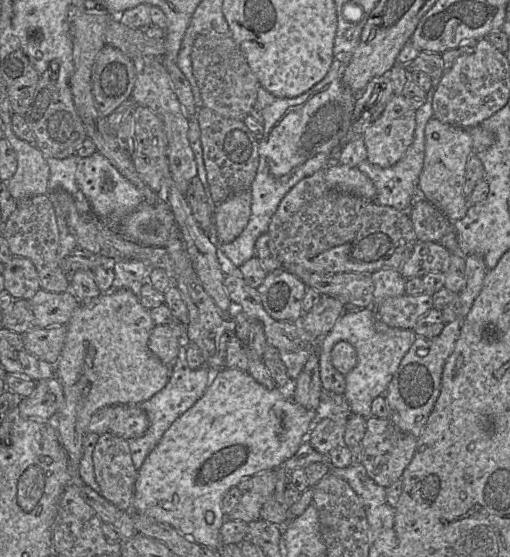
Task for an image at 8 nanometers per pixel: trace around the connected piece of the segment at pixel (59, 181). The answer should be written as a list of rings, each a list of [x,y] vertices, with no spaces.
[[[74,154],[64,159],[47,158],[50,167],[49,194],[56,189],[67,191],[81,212],[92,210],[91,205],[76,183],[76,171],[80,157]]]

